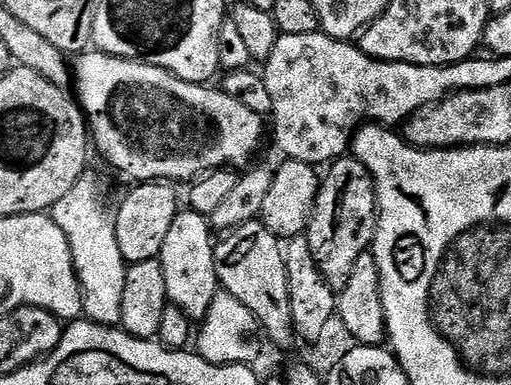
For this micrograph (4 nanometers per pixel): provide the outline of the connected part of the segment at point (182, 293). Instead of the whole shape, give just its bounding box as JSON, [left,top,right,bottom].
[158,211,220,322]

